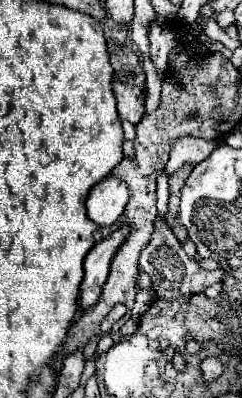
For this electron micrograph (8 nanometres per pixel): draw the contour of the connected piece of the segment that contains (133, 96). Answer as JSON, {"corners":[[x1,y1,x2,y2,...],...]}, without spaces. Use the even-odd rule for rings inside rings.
{"corners":[[117,78,113,82,113,92,117,98,117,112,121,120,127,120,137,126,145,116,145,92,135,86,127,86]]}

